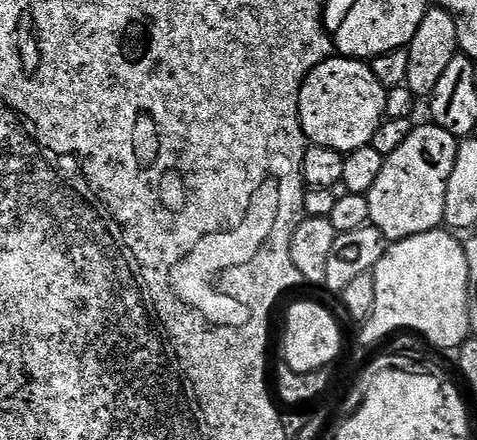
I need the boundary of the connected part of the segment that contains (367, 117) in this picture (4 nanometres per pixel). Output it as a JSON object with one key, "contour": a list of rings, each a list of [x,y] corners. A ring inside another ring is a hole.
{"contour":[[[332,55],[320,62],[304,79],[298,96],[298,114],[307,142],[332,147],[343,155],[369,146],[386,117],[387,92],[365,60]]]}

